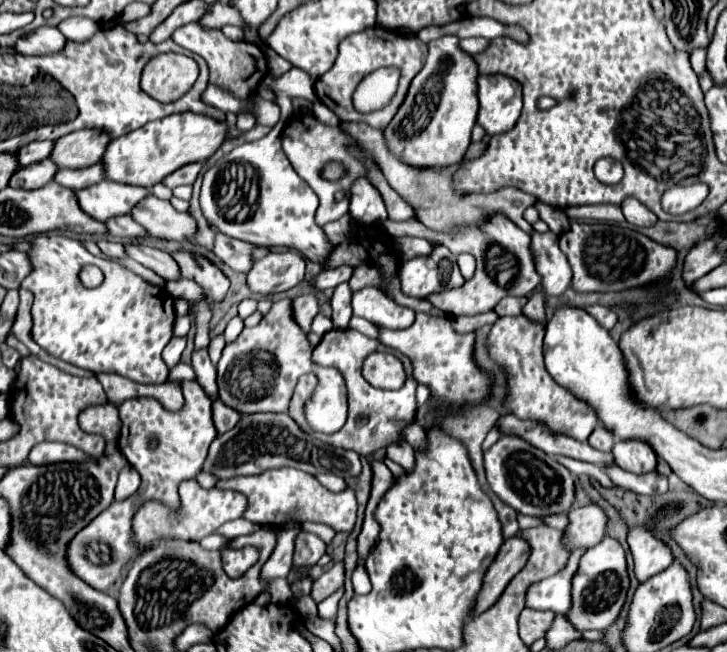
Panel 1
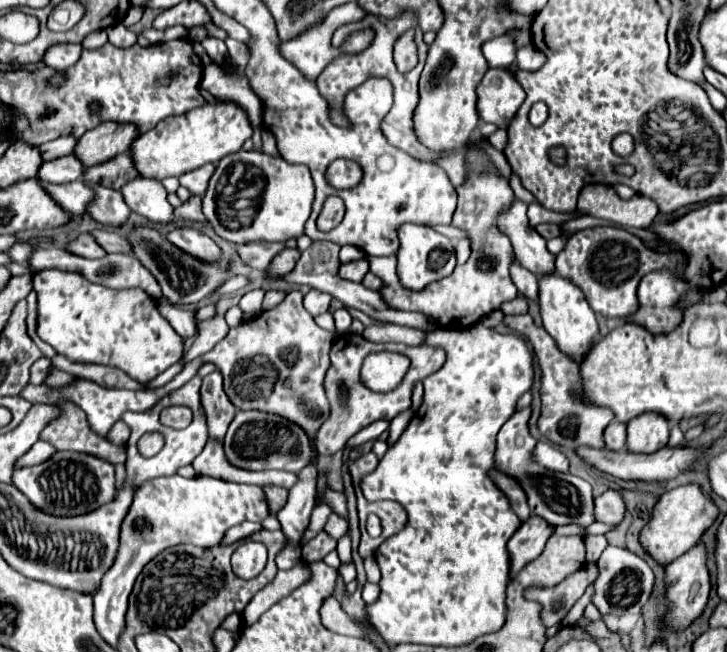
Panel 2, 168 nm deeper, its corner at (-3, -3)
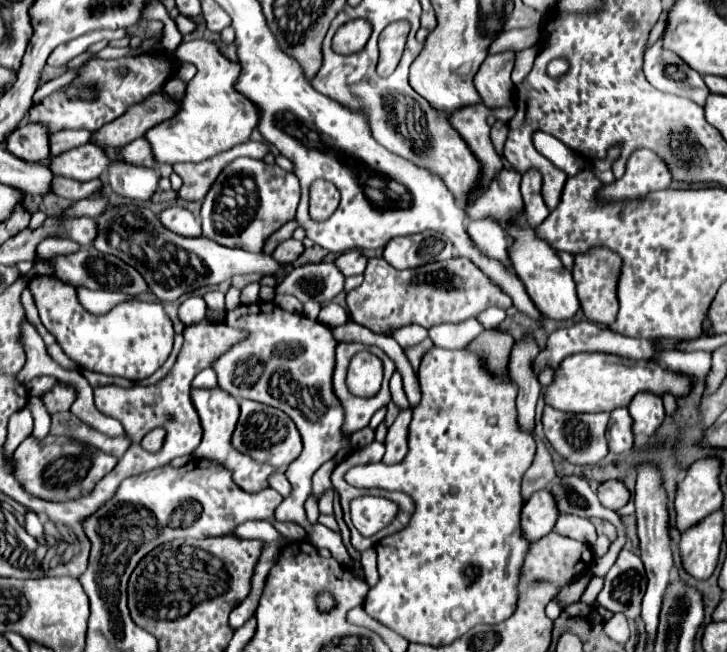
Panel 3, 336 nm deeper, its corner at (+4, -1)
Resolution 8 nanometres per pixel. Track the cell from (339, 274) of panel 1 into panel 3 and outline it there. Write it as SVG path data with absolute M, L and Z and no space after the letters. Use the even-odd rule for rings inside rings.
M346 251L344 255L336 257L336 267L340 269L340 273L344 273L344 277L350 275L360 275L366 269L366 255L362 255L360 251Z

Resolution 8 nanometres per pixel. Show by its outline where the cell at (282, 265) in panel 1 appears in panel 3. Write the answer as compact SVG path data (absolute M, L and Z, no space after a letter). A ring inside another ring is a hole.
M288 239L288 241L282 241L282 243L274 249L272 257L274 257L278 263L286 265L286 263L294 263L294 261L302 255L302 251L304 251L304 245L302 245L300 241Z

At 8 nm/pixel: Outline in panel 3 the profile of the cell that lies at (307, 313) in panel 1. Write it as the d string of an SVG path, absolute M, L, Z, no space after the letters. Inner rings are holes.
M320 261L316 265L296 267L276 287L276 293L290 293L300 303L318 301L328 303L344 289L344 275L332 261Z

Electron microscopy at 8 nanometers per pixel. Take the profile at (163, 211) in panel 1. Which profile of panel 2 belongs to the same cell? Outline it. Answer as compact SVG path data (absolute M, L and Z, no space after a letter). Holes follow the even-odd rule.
M137 177L135 181L125 183L121 193L131 211L157 223L169 223L173 219L173 207L167 201L167 191L161 181Z

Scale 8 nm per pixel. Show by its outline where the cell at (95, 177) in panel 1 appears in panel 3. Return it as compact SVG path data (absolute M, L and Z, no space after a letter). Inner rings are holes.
M136 139L136 141L128 143L126 147L122 147L120 159L124 159L124 163L140 163L144 167L156 167L156 161L152 157L152 149L146 139Z

